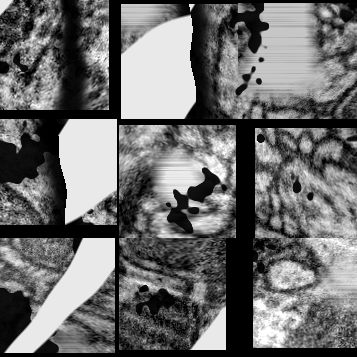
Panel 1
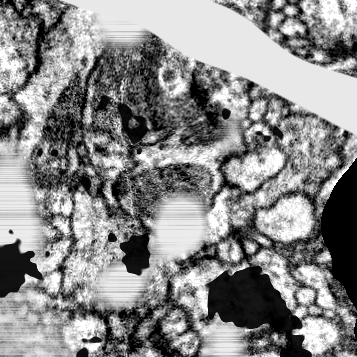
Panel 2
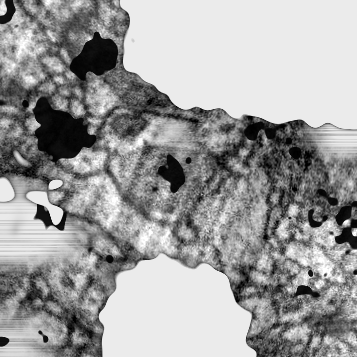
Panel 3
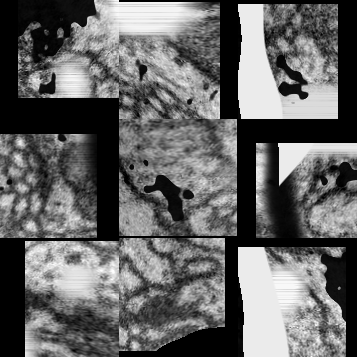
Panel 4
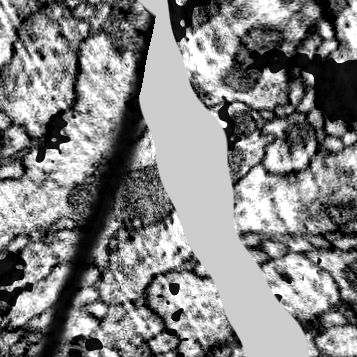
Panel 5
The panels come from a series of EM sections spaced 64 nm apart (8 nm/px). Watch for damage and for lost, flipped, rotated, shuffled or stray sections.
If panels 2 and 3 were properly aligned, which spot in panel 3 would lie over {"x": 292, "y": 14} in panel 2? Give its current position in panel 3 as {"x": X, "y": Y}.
{"x": 51, "y": 49}

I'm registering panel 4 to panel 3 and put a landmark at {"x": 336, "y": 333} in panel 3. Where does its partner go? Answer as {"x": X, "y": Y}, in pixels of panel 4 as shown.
{"x": 159, "y": 339}

